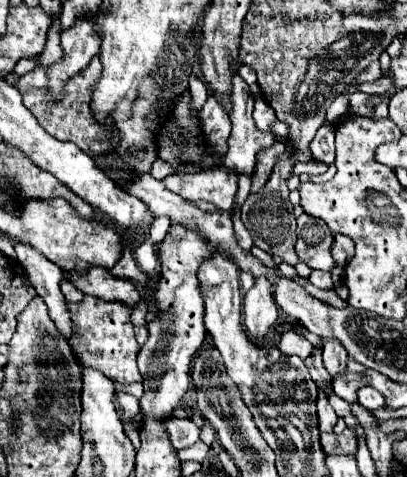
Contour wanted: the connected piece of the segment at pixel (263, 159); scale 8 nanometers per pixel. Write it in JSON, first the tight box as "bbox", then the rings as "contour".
{"bbox":[252,142,286,192],"contour":[[[276,142],[274,146],[258,152],[256,170],[254,170],[254,176],[252,176],[252,192],[258,192],[260,188],[264,188],[264,184],[268,182],[268,178],[274,170],[274,162],[278,162],[278,158],[280,158],[280,154],[284,154],[284,150],[286,150],[284,144]]]}

